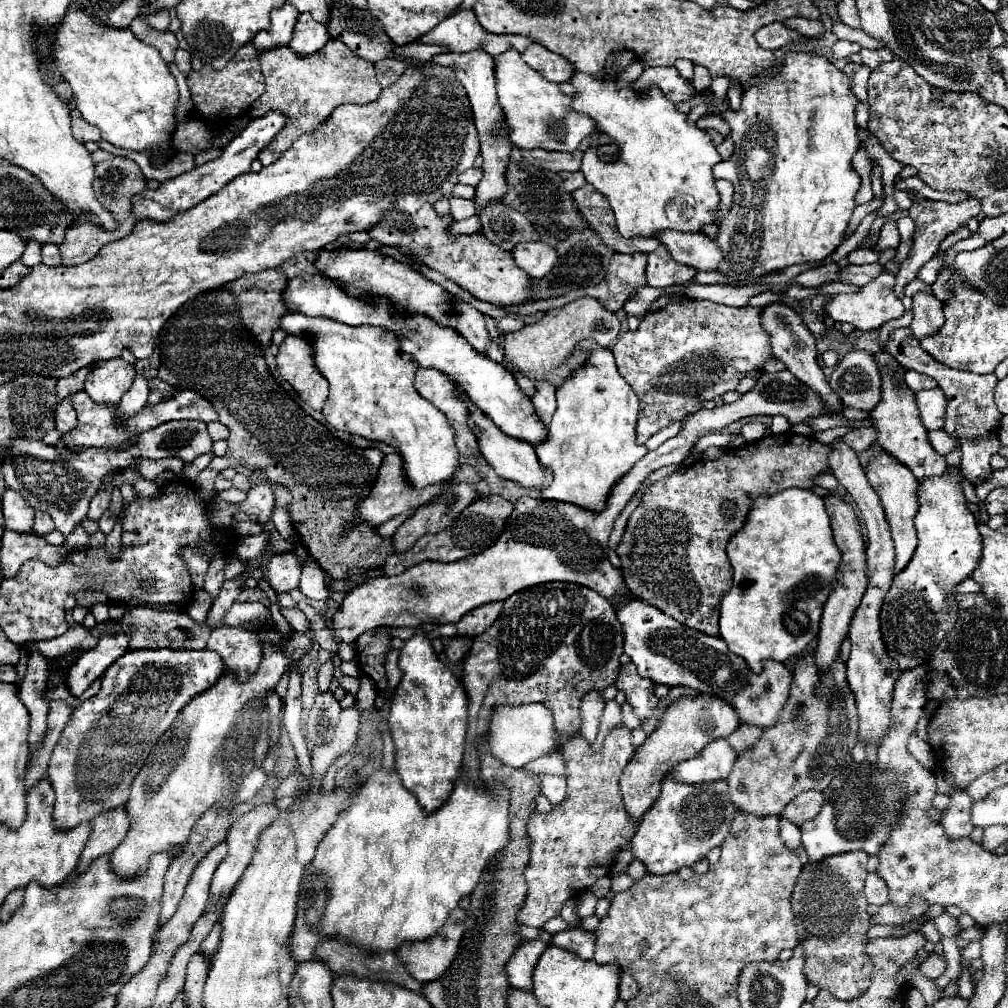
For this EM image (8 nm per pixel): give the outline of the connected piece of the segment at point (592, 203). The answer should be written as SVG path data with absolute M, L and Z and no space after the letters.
M584 184L580 190L574 190L572 200L576 202L580 216L588 222L588 226L614 252L620 252L620 254L644 252L644 254L648 254L658 248L660 242L654 238L646 238L646 236L624 238L624 236L620 236L620 232L616 230L614 212L608 204L608 198L604 194L600 194L596 188L592 188L592 184Z

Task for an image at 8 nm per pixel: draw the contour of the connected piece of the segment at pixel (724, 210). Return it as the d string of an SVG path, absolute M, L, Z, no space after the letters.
M716 180L716 190L720 192L720 204L716 210L716 224L724 220L724 216L730 212L732 208L732 198L734 198L734 186L728 180Z

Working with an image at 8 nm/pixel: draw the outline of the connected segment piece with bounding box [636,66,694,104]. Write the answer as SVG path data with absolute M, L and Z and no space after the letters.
M674 66L668 68L646 68L640 78L636 80L636 84L640 84L640 88L644 88L644 84L656 84L658 88L662 88L664 96L668 100L672 100L674 104L686 100L688 96L692 96L692 82L686 80L684 76L680 76L680 72Z

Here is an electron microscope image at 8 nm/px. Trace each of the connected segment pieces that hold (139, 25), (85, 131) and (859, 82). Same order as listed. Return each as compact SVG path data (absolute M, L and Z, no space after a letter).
M138 18L130 24L130 30L136 34L136 38L146 42L148 46L154 46L166 62L174 60L176 36L172 32L156 32L156 30L148 28L148 24L144 24L144 20L138 20Z
M74 118L74 138L80 142L88 142L88 140L100 140L100 130L96 130L92 124L84 122L82 118Z
M848 62L844 68L844 74L852 78L852 92L856 94L858 100L866 100L866 88L868 88L868 78L870 78L870 68L864 68L864 64L854 64Z

